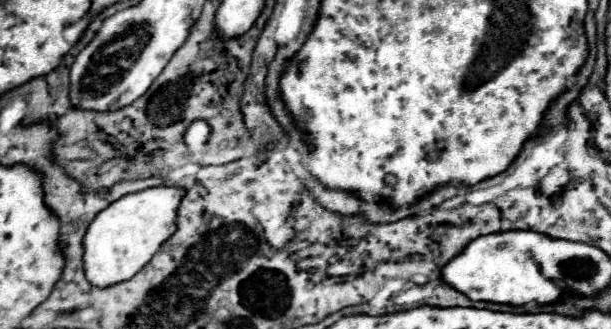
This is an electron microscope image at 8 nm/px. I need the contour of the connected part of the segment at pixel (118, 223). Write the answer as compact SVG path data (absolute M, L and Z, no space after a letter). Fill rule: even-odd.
M151 187L129 193L103 209L87 227L83 237L83 269L85 279L95 287L111 287L131 279L139 273L151 257L159 251L161 243L175 231L175 211L183 191L175 187Z

